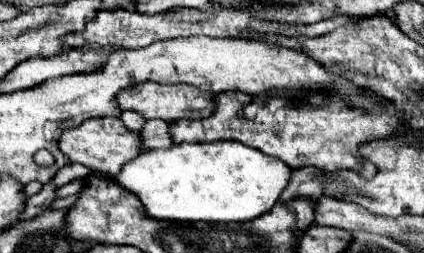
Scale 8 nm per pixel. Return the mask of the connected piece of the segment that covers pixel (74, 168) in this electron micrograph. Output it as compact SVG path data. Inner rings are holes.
M70 163L70 165L64 165L64 167L56 173L56 177L52 179L52 183L54 183L56 187L62 187L62 185L66 185L66 183L74 181L74 179L88 177L88 173L92 173L88 167L78 165L78 163Z

